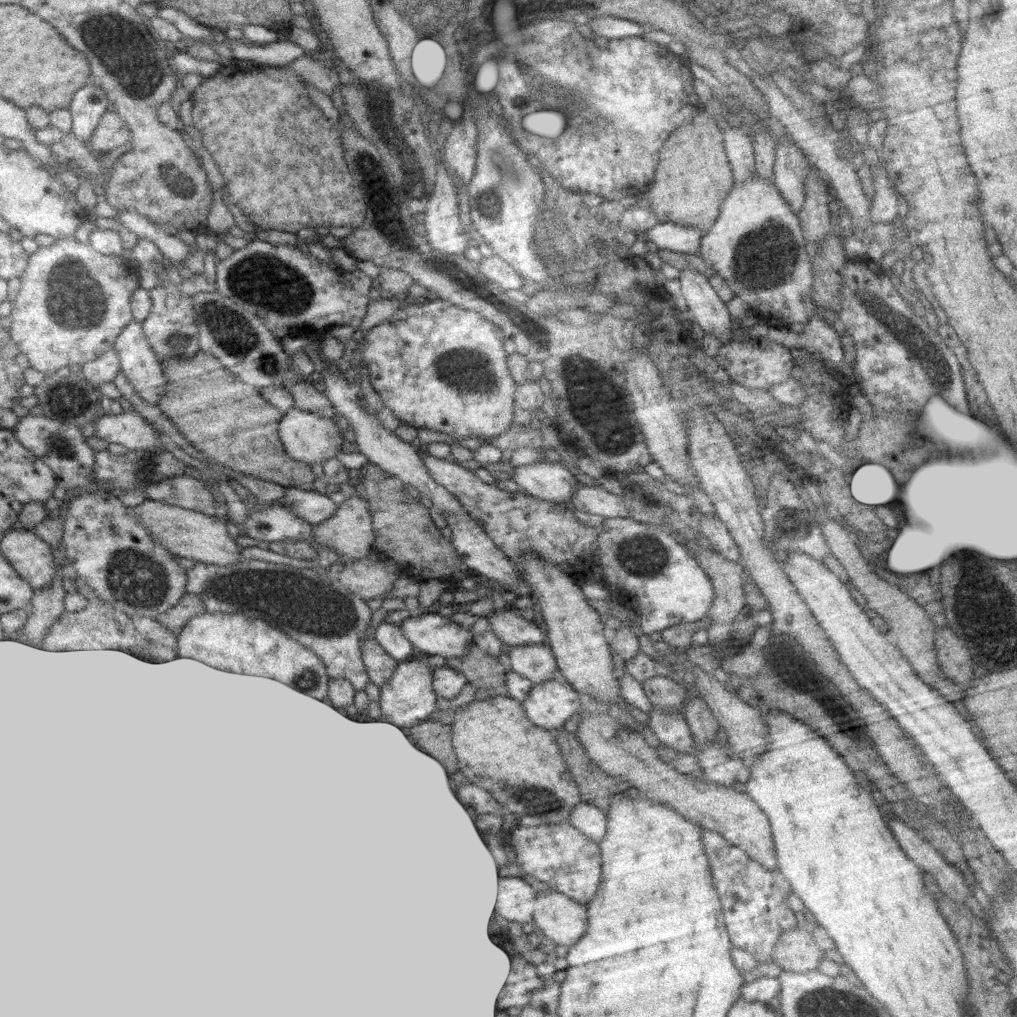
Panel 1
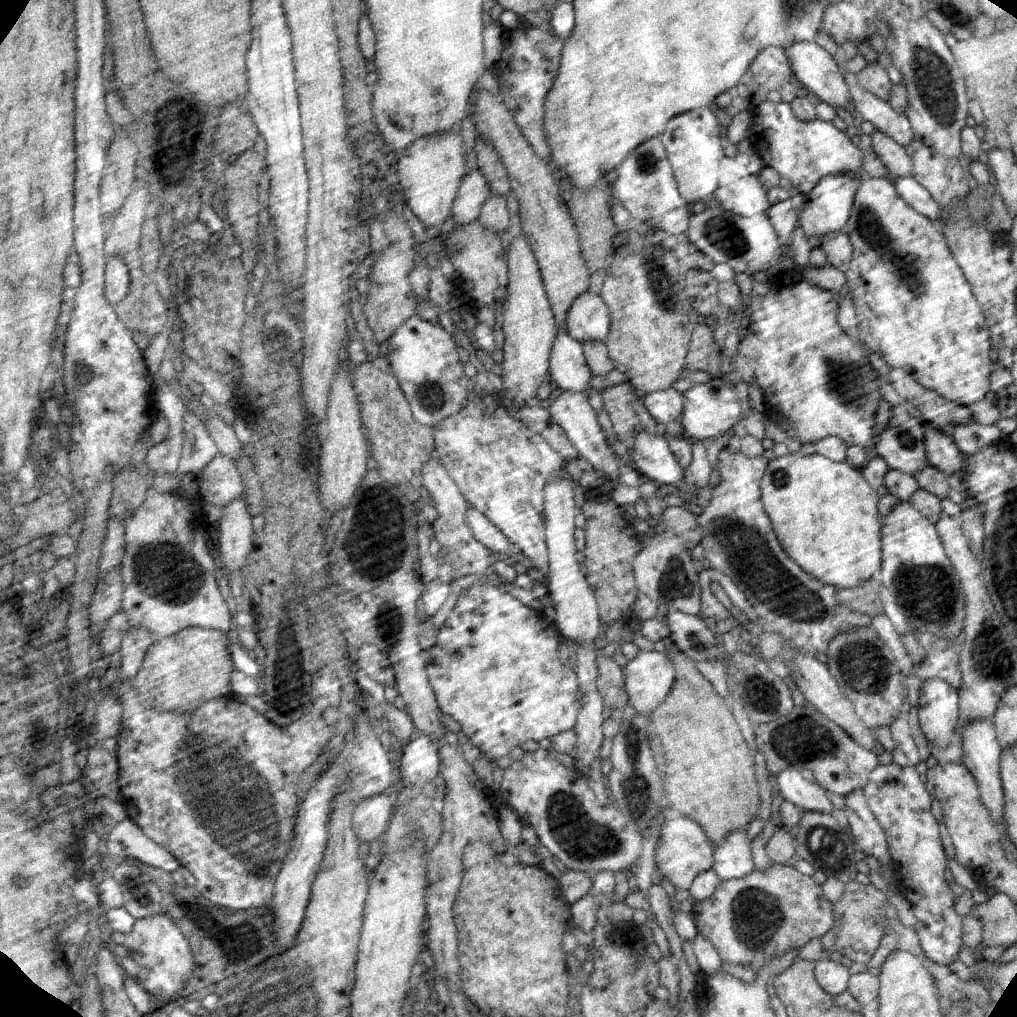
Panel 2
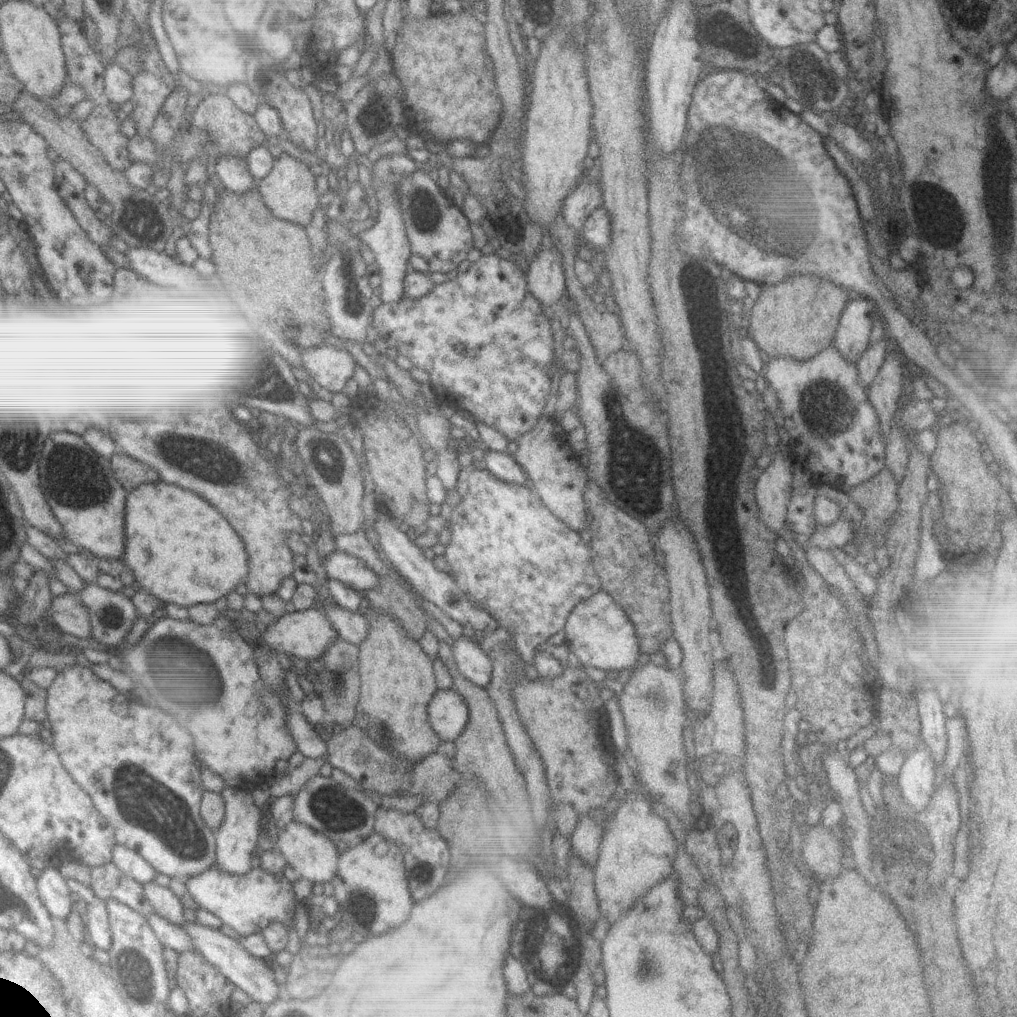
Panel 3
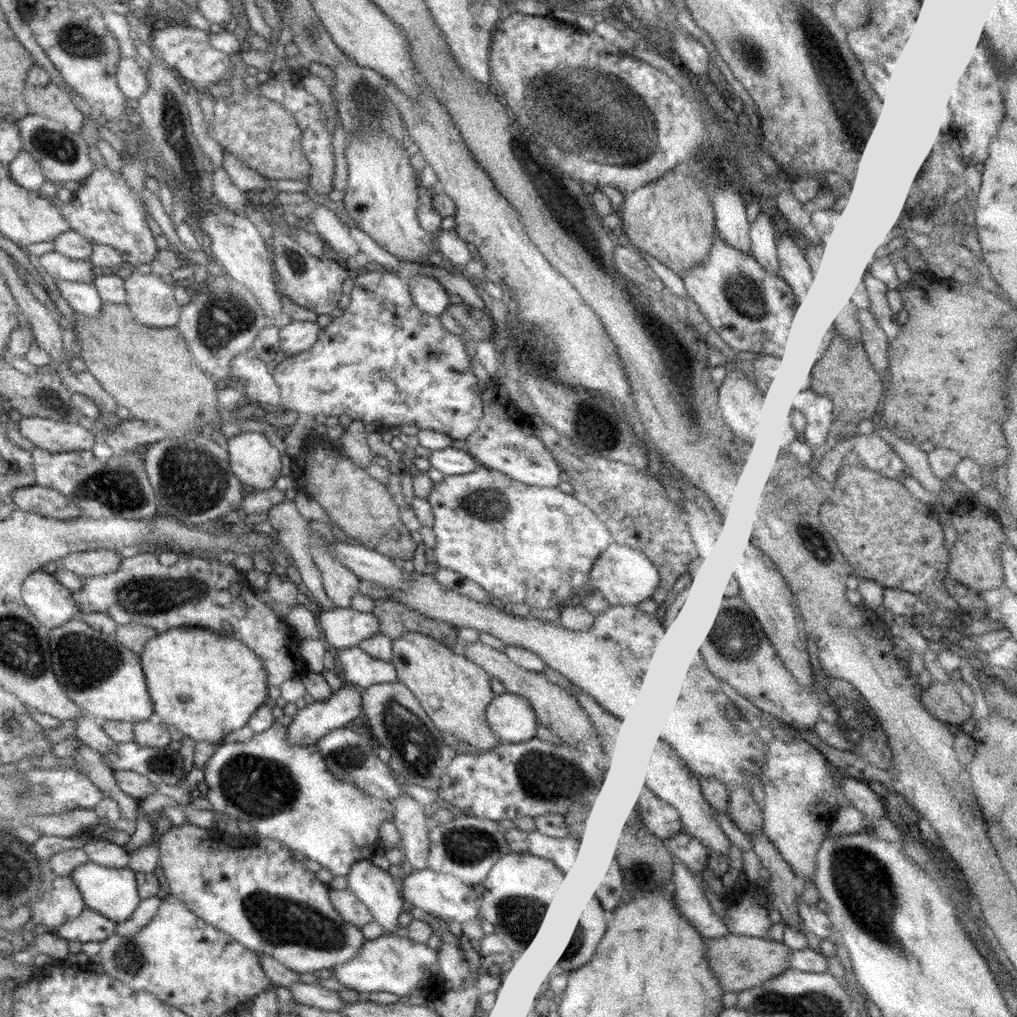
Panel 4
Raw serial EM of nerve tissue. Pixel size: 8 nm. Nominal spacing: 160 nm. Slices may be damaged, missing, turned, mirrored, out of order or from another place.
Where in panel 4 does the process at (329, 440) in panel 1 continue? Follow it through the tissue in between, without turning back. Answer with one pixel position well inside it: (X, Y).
(253, 461)

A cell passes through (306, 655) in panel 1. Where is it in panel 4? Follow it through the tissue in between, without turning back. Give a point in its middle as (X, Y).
(205, 684)

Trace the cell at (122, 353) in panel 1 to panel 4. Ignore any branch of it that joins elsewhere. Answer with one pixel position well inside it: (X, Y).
(82, 298)

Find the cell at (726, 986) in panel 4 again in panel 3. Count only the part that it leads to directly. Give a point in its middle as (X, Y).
(556, 1015)

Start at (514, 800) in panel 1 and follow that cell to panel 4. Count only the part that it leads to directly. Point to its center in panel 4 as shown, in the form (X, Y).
(452, 691)

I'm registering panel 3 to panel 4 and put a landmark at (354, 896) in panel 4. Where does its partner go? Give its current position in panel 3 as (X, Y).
(216, 807)

